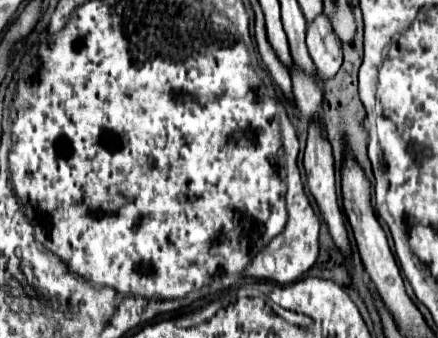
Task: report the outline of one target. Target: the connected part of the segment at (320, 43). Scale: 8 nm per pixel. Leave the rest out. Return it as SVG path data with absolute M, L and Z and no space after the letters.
M324 14L308 22L306 44L320 78L332 78L342 66L342 42L336 38L330 20L324 18Z

